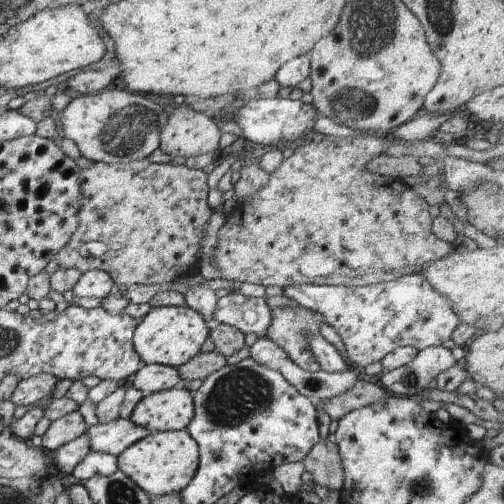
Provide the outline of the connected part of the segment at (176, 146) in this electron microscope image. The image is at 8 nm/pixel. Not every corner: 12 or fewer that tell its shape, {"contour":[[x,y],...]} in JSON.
{"contour":[[177,105],[159,148],[180,158],[217,153],[222,131],[206,111]]}

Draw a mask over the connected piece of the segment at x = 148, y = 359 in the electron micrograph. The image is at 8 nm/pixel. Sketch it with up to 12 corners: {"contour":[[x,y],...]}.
{"contour":[[154,307],[134,330],[140,360],[178,368],[210,329],[200,312]]}

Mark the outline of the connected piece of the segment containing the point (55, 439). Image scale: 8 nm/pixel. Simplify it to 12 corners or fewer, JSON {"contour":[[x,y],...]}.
{"contour":[[80,411],[51,422],[41,448],[51,453],[86,432]]}

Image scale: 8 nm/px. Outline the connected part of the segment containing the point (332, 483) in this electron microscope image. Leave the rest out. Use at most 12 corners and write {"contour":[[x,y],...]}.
{"contour":[[320,437],[302,466],[314,484],[341,490],[343,464],[337,443]]}

